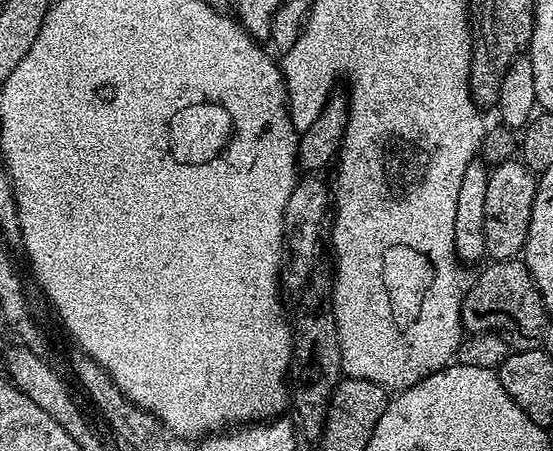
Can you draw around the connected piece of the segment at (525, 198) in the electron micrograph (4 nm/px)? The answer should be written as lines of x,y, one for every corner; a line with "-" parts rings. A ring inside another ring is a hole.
521,161
497,163
490,168
485,189
485,249
492,260
514,259
527,244
529,221
533,213
536,172

